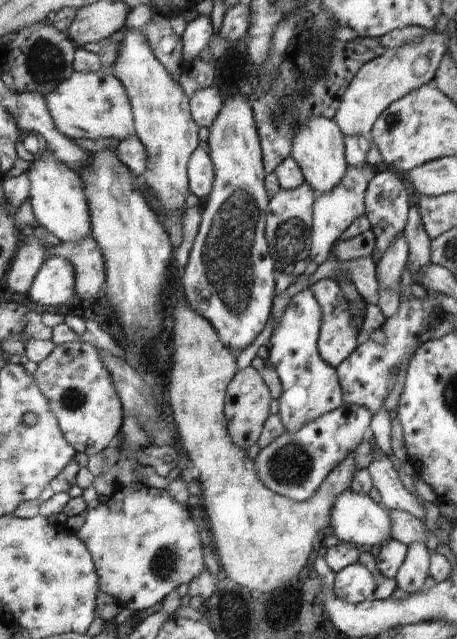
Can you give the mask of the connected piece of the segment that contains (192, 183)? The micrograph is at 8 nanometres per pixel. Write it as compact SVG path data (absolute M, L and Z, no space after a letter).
M198 147L189 160L189 192L198 196L203 202L212 192L214 182L214 165L208 152Z

